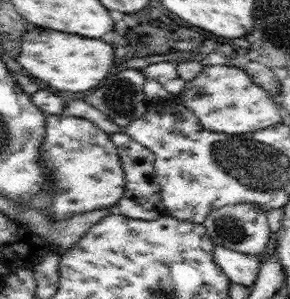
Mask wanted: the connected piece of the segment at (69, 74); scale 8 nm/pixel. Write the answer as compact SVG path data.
M44 31L34 35L26 35L22 43L22 55L20 55L20 65L40 81L44 81L48 87L56 91L88 91L96 87L113 67L114 51L112 45L100 41L100 39L90 39L82 35L68 35L60 31Z

